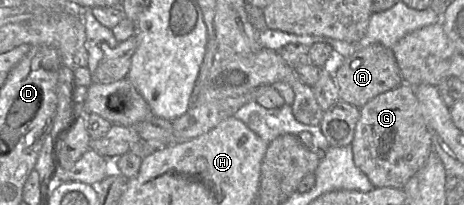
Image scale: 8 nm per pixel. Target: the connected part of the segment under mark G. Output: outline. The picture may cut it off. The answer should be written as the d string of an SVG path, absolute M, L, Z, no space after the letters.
M401 83L362 106L351 147L354 164L374 187L403 189L433 152L415 88L410 84Z

